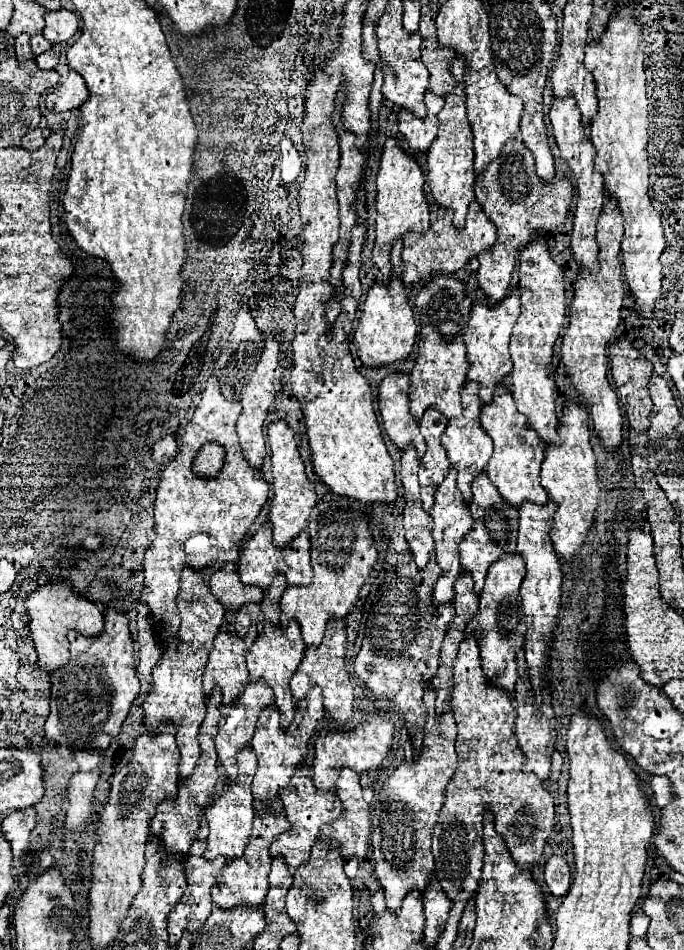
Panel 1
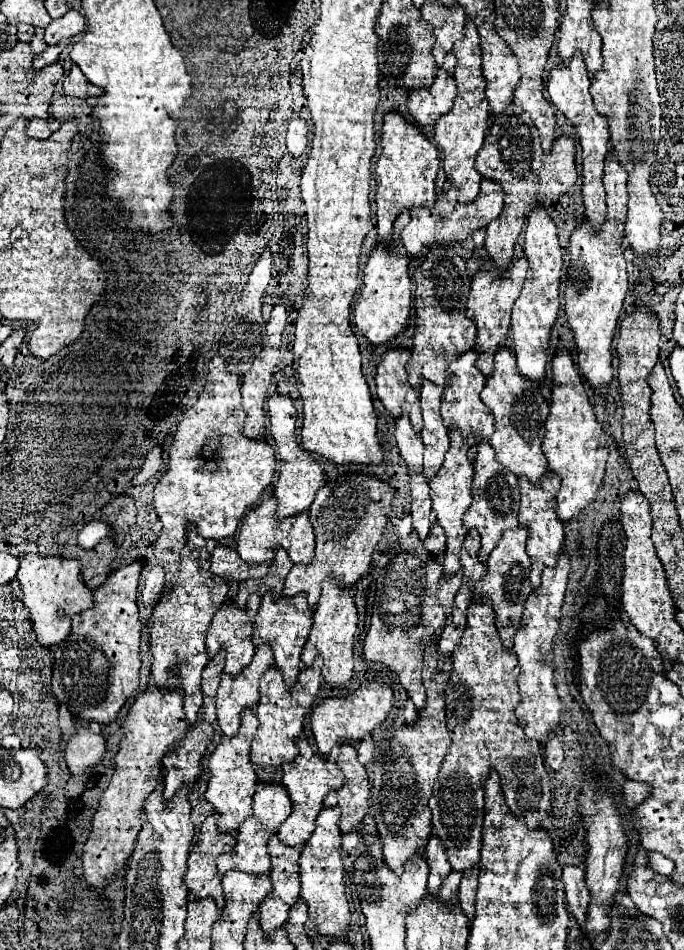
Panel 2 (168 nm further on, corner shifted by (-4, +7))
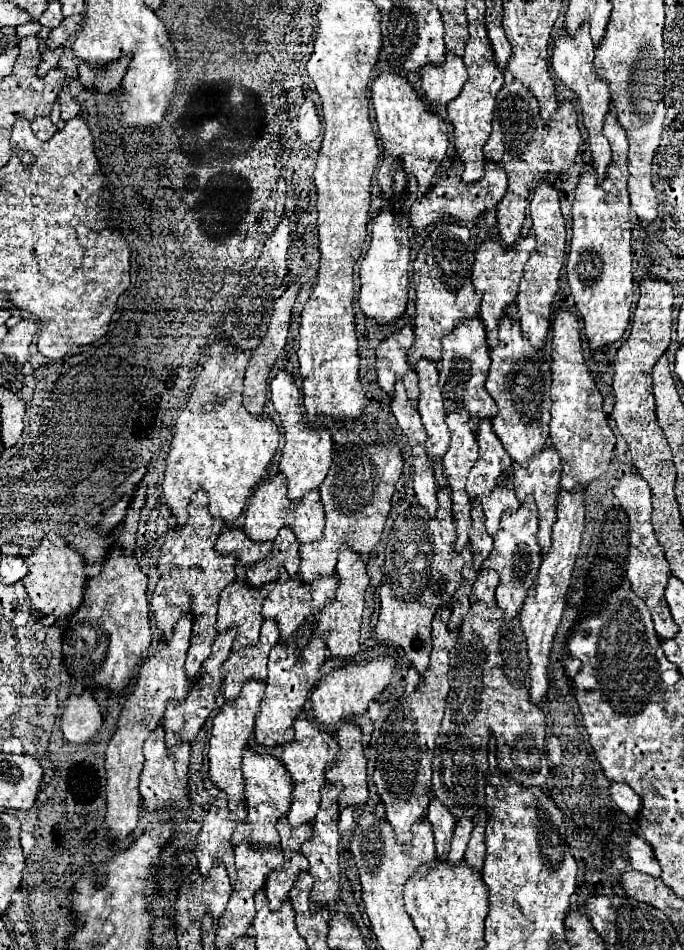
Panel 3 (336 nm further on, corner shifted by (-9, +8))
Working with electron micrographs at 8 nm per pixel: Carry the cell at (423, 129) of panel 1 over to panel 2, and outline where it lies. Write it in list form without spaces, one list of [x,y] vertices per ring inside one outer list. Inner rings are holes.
[[[439,69],[431,87],[409,91],[407,107],[417,125],[429,127],[435,125],[435,121],[451,109],[455,95],[457,95],[455,79],[447,71]]]

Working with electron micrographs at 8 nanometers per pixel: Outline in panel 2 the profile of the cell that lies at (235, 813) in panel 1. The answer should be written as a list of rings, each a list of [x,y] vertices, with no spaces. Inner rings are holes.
[[[243,711],[241,713],[241,727],[239,733],[235,737],[221,737],[219,743],[215,745],[211,757],[209,757],[209,767],[207,767],[207,791],[205,797],[207,801],[215,807],[215,811],[219,813],[219,829],[223,833],[231,831],[235,833],[239,829],[239,823],[243,823],[243,819],[247,819],[247,815],[251,815],[251,807],[253,807],[253,793],[255,793],[255,783],[257,783],[257,775],[251,767],[249,761],[249,747],[251,741],[255,737],[257,731],[257,715],[255,711]]]

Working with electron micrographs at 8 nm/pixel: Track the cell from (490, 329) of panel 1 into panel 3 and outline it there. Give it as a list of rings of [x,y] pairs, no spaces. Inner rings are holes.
[[[530,234],[528,238],[522,238],[510,250],[502,248],[498,242],[482,242],[478,252],[476,252],[476,262],[474,262],[474,268],[472,268],[472,286],[474,286],[476,294],[482,296],[480,320],[484,322],[490,350],[498,344],[498,322],[518,294],[518,282],[524,274],[524,266],[526,266],[526,262],[528,262],[528,258],[530,258],[530,254],[535,247],[535,236]]]

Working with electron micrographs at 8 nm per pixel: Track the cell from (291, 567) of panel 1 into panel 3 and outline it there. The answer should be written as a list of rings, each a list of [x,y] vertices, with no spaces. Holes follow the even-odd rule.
[[[278,474],[274,478],[264,480],[256,488],[256,492],[254,492],[254,496],[252,496],[252,500],[250,500],[248,508],[246,508],[244,532],[256,544],[260,544],[260,542],[274,542],[276,534],[284,526],[294,530],[294,534],[296,534],[300,544],[316,542],[316,540],[322,538],[322,530],[324,530],[324,508],[322,508],[318,492],[306,494],[306,498],[302,498],[300,502],[290,502],[286,498],[286,482],[284,482],[282,474]]]

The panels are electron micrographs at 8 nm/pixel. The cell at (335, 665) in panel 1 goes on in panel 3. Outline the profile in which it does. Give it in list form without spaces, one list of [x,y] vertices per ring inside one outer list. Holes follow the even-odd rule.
[[[348,546],[340,548],[336,576],[338,576],[336,598],[330,606],[326,606],[318,614],[316,632],[320,636],[322,634],[326,636],[326,646],[328,646],[328,652],[332,656],[354,658],[360,650],[360,622],[362,622],[362,608],[364,608],[364,592],[366,592],[366,586],[368,586],[368,574],[366,574],[364,560],[354,550],[348,550]]]

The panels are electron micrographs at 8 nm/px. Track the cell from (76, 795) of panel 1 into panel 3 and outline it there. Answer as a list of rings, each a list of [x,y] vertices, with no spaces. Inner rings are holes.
[[[84,692],[80,698],[72,696],[66,700],[66,708],[62,714],[62,732],[70,744],[88,744],[92,738],[96,738],[100,726],[100,706],[90,692]]]

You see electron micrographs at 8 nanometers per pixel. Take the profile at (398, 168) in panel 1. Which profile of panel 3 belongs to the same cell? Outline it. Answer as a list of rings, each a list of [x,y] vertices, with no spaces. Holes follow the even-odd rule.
[[[382,74],[374,80],[372,88],[372,104],[376,112],[376,122],[380,130],[380,138],[384,142],[384,156],[378,168],[376,180],[380,184],[382,196],[394,198],[394,174],[398,168],[406,172],[406,176],[414,176],[418,182],[418,190],[426,194],[436,180],[436,170],[442,166],[442,160],[448,150],[448,128],[446,122],[430,112],[430,108],[422,102],[422,98],[412,90],[406,78],[394,74]]]

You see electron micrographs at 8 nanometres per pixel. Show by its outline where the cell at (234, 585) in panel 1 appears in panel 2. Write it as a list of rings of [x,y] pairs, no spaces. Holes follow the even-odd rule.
[[[217,545],[215,551],[211,553],[211,571],[215,575],[221,575],[225,579],[235,579],[235,581],[245,581],[249,577],[263,577],[269,573],[269,563],[261,565],[249,565],[245,563],[239,553],[233,547]]]

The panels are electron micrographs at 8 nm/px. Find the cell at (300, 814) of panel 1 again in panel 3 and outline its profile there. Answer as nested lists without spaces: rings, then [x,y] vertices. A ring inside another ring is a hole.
[[[298,718],[294,722],[294,732],[296,738],[290,744],[284,744],[284,754],[282,754],[282,762],[286,766],[286,770],[292,776],[294,782],[294,796],[292,796],[292,806],[288,810],[288,824],[292,828],[298,828],[302,824],[312,824],[316,818],[316,812],[320,808],[320,790],[326,782],[324,774],[328,770],[328,764],[336,760],[338,754],[338,742],[334,736],[330,736],[330,732],[322,726],[314,726],[304,718]]]

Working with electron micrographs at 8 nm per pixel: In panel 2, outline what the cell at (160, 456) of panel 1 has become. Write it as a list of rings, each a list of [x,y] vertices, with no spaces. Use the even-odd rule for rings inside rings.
[[[157,445],[157,447],[147,455],[145,463],[141,465],[141,469],[139,469],[139,473],[135,475],[135,479],[133,479],[131,485],[143,485],[143,483],[147,483],[155,473],[159,473],[161,463],[163,463],[161,457],[163,457],[163,451],[161,451],[161,447]]]

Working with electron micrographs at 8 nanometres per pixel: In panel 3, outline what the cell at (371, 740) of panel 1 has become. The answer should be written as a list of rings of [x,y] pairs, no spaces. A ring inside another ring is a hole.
[[[382,656],[370,662],[360,664],[348,664],[340,670],[330,672],[326,678],[320,680],[316,690],[312,692],[312,708],[316,714],[316,720],[324,726],[336,726],[340,720],[348,720],[354,714],[364,714],[368,710],[368,704],[376,700],[382,690],[390,684],[394,676],[394,658]]]

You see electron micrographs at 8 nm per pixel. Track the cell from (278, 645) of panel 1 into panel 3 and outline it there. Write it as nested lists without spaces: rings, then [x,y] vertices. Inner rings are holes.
[[[296,576],[288,578],[288,580],[278,580],[274,584],[274,590],[264,600],[262,618],[264,620],[276,620],[276,624],[280,628],[280,640],[282,642],[294,640],[296,642],[296,654],[300,654],[300,650],[306,646],[306,642],[308,642],[310,634],[312,634],[312,626],[310,626],[310,622],[306,622],[306,618],[316,616],[318,612],[324,610],[326,604],[330,604],[330,600],[334,598],[336,586],[338,586],[336,576],[318,578],[312,584],[302,584]]]

